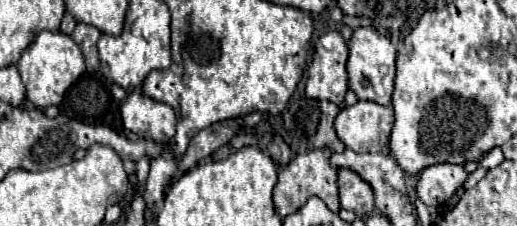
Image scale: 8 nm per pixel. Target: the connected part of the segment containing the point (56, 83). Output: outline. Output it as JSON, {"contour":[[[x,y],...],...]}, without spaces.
{"contour":[[[40,32],[36,40],[22,52],[22,58],[18,60],[18,72],[22,76],[22,82],[26,86],[26,98],[36,108],[48,108],[58,106],[66,94],[66,90],[84,74],[84,56],[78,44],[62,32]]]}

